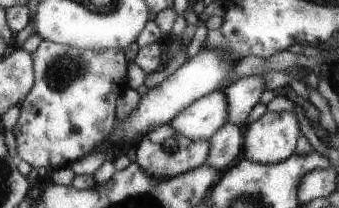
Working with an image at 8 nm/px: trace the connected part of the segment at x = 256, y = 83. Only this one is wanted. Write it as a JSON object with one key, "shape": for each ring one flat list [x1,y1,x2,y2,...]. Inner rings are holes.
{"shape":[[258,75,244,77,223,89,226,101,228,101,228,117,226,117,228,121,226,123,244,128,248,114,257,104,264,90,266,90,264,79]]}

